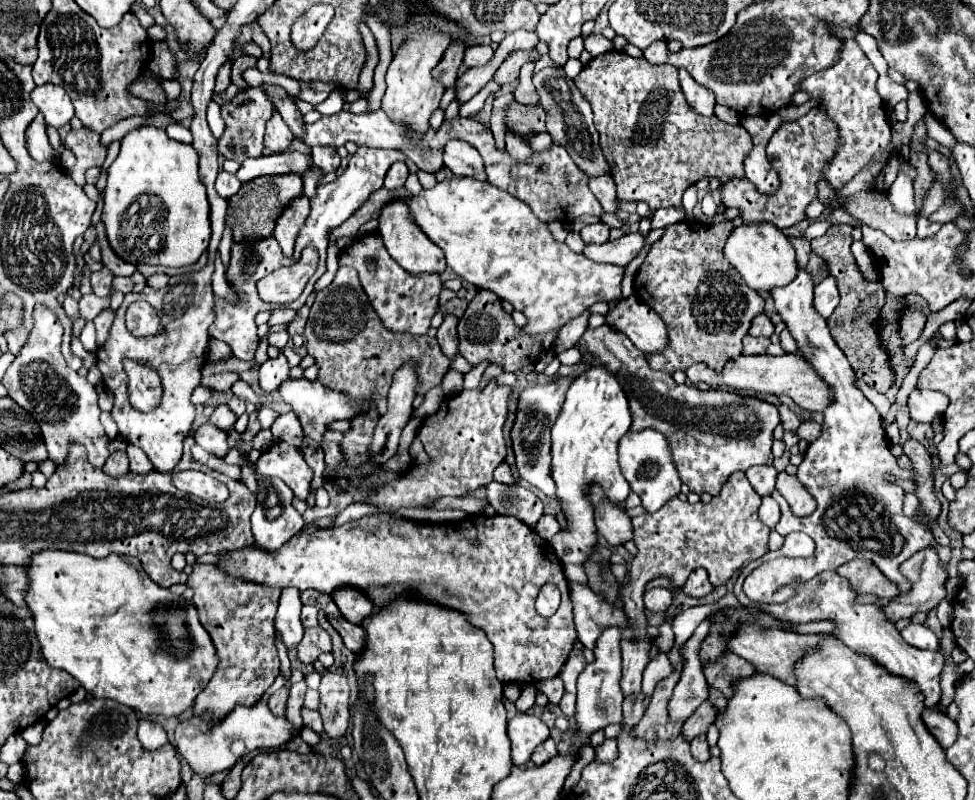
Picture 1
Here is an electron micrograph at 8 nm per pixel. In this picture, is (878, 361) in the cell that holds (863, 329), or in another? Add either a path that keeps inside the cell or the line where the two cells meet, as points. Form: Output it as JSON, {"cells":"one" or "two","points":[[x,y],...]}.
{"cells":"one","points":[[874,344]]}

